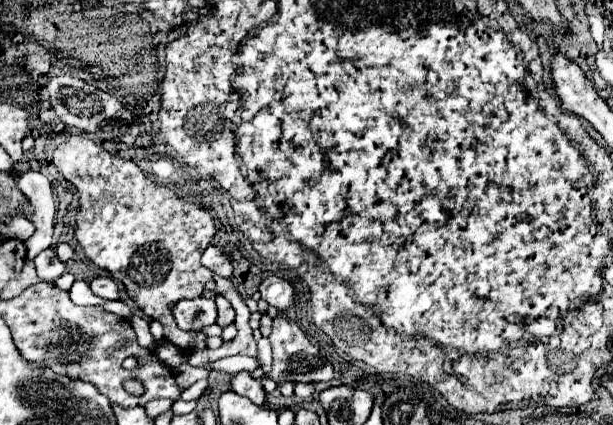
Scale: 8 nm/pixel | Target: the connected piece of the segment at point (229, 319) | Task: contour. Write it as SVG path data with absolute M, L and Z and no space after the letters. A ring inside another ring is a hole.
M216 297L216 307L219 309L219 317L217 317L217 325L221 327L227 327L235 321L235 311L231 307L231 303L226 298Z

